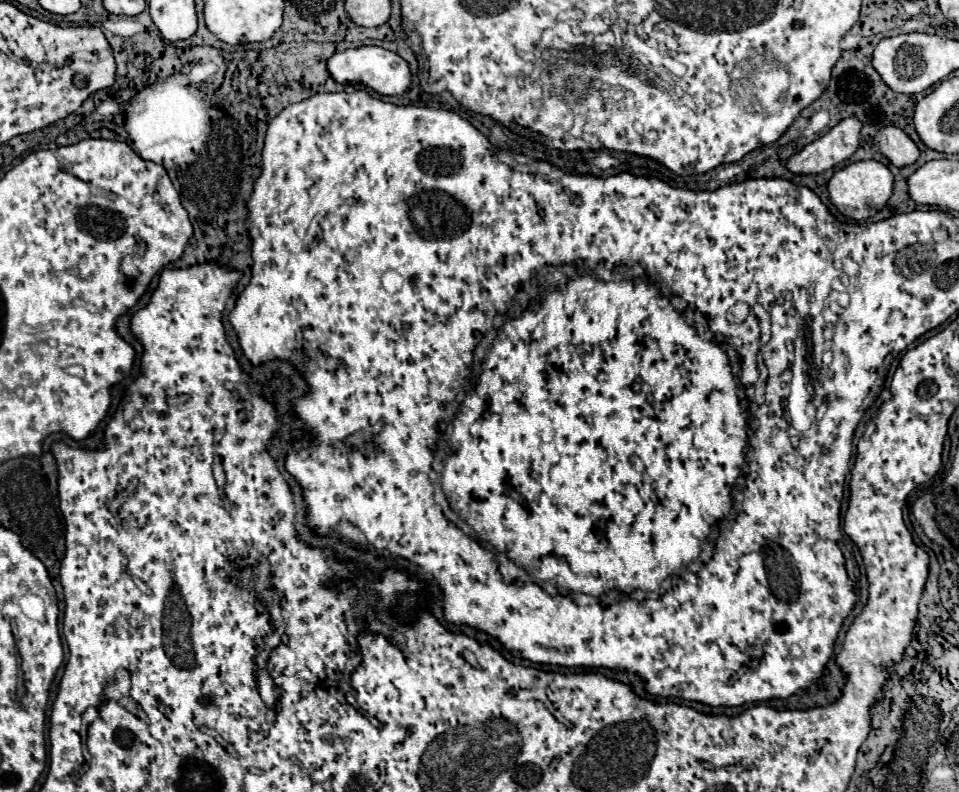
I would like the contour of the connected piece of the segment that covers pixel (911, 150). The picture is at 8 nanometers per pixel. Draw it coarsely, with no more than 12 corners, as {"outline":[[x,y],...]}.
{"outline":[[896,125],[880,129],[874,143],[896,167],[920,157],[916,143]]}

